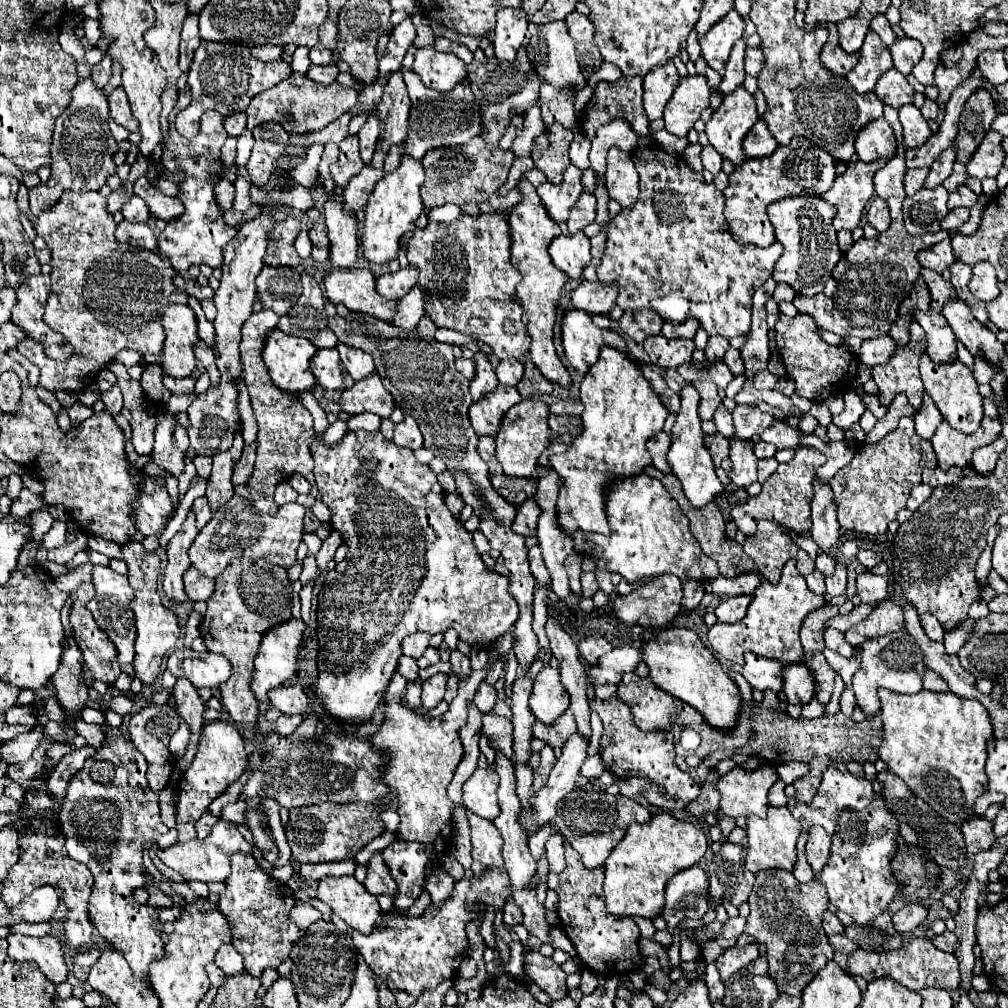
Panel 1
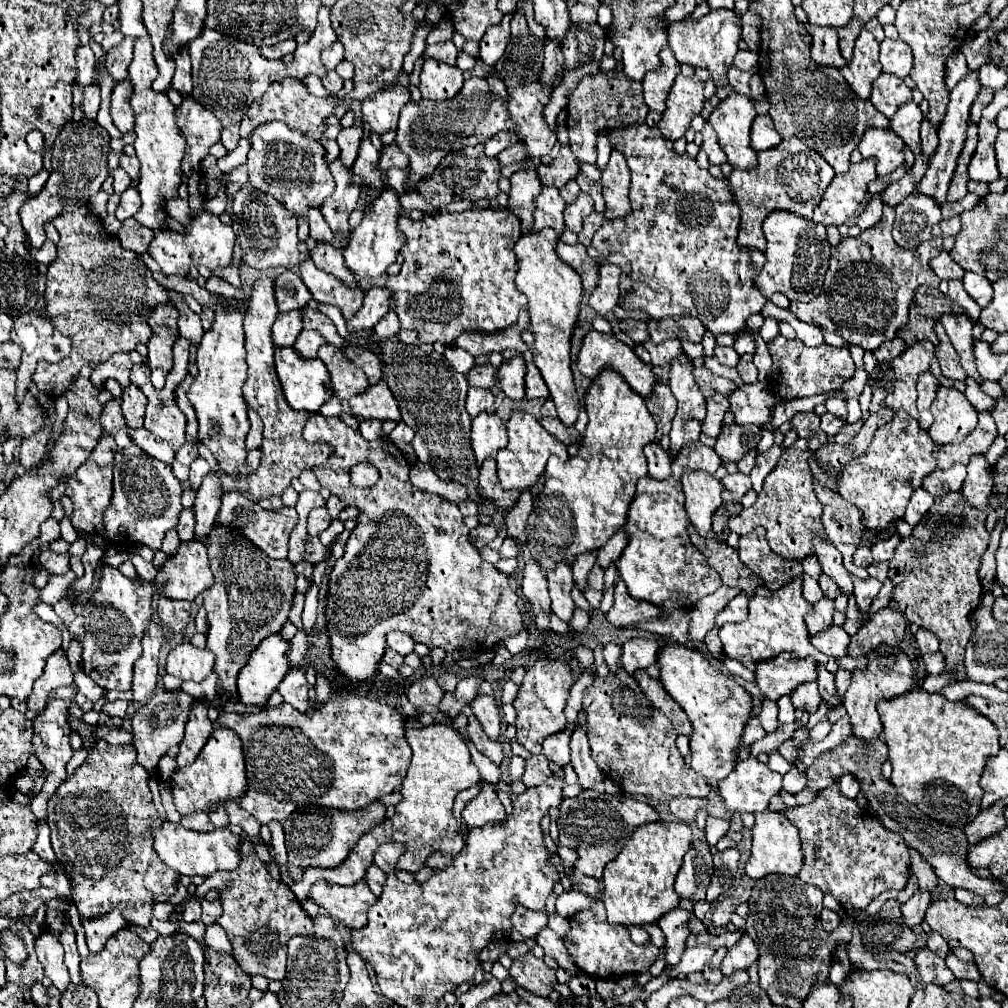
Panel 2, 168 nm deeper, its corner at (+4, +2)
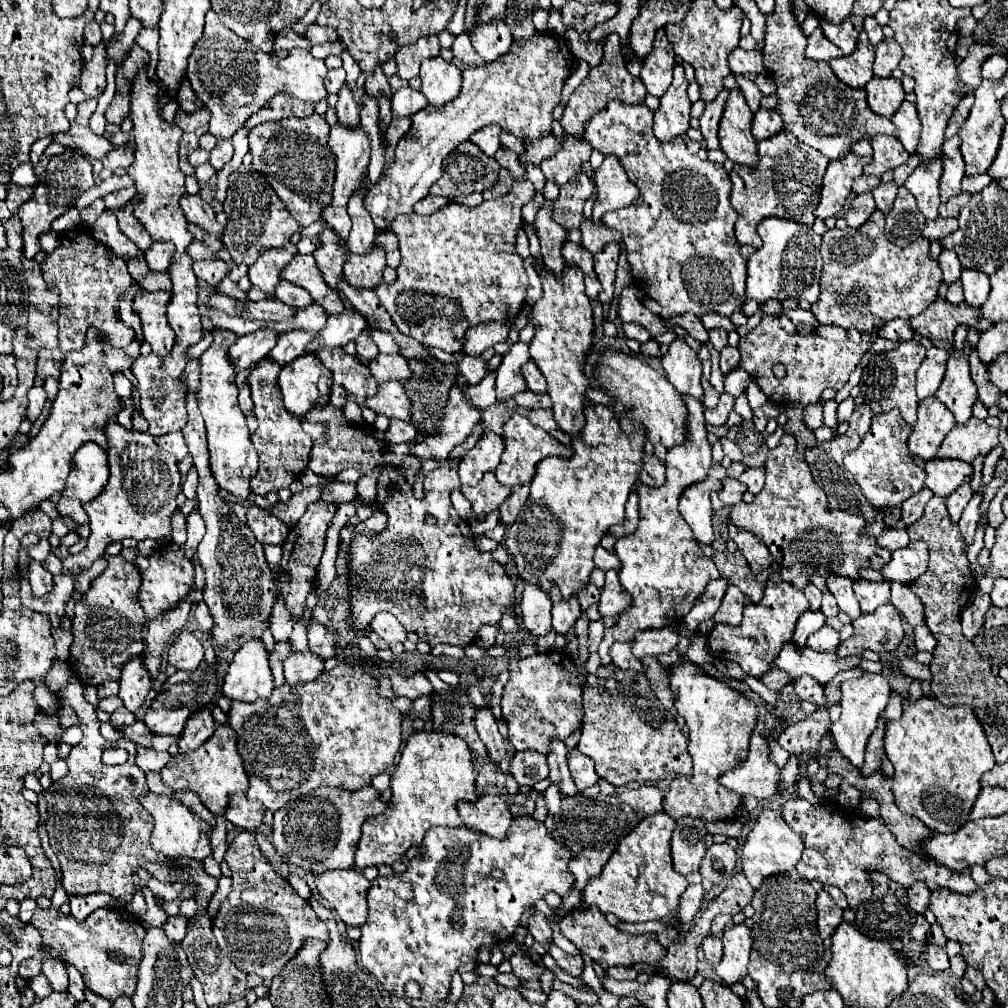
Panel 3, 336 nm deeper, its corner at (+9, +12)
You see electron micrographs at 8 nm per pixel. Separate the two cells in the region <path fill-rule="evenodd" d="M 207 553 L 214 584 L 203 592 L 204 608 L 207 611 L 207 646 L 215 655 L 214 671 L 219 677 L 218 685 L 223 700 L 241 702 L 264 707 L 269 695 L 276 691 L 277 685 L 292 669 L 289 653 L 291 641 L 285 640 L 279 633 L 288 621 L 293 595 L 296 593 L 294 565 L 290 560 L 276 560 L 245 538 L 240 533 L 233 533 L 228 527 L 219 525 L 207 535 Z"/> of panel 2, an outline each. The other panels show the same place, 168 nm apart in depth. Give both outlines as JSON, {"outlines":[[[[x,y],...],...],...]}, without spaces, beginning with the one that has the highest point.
{"outlines":[[[[219,525],[207,535],[207,553],[211,573],[214,576],[214,584],[203,592],[204,608],[207,611],[207,646],[215,655],[214,671],[219,677],[218,685],[223,700],[237,702],[239,695],[237,691],[237,678],[239,672],[254,650],[259,647],[262,640],[267,636],[279,633],[283,624],[288,621],[289,610],[292,607],[293,595],[296,593],[296,578],[294,565],[290,560],[276,560],[267,556],[265,552],[245,538],[240,533],[233,533],[228,527]]],[[[280,633],[267,636],[257,647],[237,678],[239,702],[264,707],[269,695],[292,669],[289,653],[291,641]]]]}

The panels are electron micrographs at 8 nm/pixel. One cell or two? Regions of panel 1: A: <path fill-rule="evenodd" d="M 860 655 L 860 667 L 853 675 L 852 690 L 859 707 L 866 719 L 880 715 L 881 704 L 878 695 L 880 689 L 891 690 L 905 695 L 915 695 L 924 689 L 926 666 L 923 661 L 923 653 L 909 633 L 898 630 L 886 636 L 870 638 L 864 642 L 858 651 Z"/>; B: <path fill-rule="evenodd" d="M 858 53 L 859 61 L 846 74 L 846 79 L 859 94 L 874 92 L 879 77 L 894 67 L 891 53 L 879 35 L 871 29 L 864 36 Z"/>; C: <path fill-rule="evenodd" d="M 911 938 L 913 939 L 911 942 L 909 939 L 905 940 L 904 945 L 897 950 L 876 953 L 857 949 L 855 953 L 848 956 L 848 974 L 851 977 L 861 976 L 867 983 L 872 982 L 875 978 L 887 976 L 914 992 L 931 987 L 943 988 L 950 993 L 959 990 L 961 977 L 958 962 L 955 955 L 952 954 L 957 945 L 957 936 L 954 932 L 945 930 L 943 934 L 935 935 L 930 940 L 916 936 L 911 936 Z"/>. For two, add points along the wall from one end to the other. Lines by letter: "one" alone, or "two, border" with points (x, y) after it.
A: one
B: one
C: two, border (931, 939), (930, 941), (938, 949), (951, 953)

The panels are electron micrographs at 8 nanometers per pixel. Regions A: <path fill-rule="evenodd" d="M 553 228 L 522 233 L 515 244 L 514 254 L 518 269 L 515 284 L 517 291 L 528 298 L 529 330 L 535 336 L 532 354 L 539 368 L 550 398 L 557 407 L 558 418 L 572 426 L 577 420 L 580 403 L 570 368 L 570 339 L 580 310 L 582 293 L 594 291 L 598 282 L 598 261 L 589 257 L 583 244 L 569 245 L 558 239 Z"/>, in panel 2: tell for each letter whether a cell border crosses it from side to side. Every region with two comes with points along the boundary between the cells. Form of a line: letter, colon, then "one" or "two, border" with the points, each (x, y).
A: two, border (558, 239), (554, 252), (579, 276), (583, 290)

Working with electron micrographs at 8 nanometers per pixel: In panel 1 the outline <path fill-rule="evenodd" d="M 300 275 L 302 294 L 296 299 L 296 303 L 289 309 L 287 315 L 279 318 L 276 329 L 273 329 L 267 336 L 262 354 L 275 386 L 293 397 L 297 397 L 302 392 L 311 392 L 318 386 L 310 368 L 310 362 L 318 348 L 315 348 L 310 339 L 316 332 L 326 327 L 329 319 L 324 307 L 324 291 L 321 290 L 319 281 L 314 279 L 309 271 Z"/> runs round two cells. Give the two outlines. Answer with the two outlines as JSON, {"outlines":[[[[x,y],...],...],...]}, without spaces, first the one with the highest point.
{"outlines":[[[[309,271],[300,275],[302,294],[287,315],[279,318],[276,329],[289,336],[311,339],[316,332],[326,327],[329,318],[325,312],[324,291],[319,281]]],[[[273,329],[267,336],[263,347],[263,360],[269,375],[279,390],[293,397],[302,392],[311,392],[318,383],[310,368],[310,362],[318,348],[310,339],[298,336],[289,336],[279,329]]]]}

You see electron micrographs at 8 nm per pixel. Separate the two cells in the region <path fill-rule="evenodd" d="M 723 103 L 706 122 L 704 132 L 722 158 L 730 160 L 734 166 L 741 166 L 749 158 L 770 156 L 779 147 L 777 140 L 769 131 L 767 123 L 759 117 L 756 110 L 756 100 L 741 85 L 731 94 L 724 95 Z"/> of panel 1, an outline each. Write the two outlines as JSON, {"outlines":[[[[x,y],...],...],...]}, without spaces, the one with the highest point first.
{"outlines":[[[[741,85],[733,93],[724,95],[722,101],[721,106],[713,112],[711,118],[706,122],[704,132],[709,138],[709,145],[713,146],[722,158],[730,160],[734,166],[741,166],[748,159],[743,151],[745,135],[761,119],[756,110],[756,100]]],[[[761,118],[755,123],[743,141],[746,158],[762,158],[770,156],[779,147],[777,140],[769,131],[767,123]]]]}

